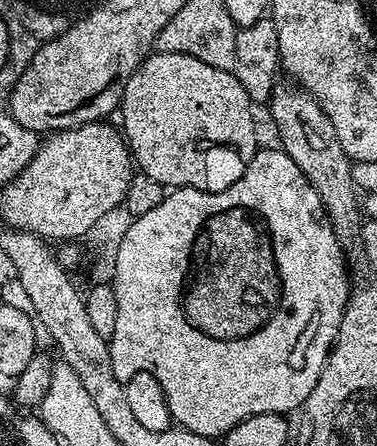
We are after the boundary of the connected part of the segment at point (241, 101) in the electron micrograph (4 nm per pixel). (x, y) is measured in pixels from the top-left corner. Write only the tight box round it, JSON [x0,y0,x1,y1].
[120,53,260,191]

